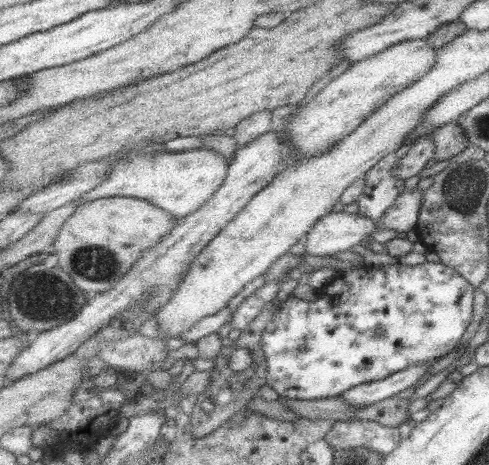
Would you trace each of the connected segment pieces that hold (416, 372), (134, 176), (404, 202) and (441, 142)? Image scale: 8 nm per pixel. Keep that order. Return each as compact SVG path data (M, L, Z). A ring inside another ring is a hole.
M415 364L384 378L355 386L341 396L351 406L371 406L411 388L433 364Z
M205 146L185 152L163 150L145 153L113 167L105 181L77 200L87 203L109 197L140 198L159 206L179 220L200 210L220 190L223 181L229 176L230 163L230 158Z
M416 189L403 192L386 216L376 222L376 230L394 229L399 233L415 230L420 220L424 198L424 192Z
M457 122L436 127L430 136L437 142L437 153L434 159L438 161L449 160L461 154L463 149L467 150L467 147L471 145L471 142L467 140L465 130Z

